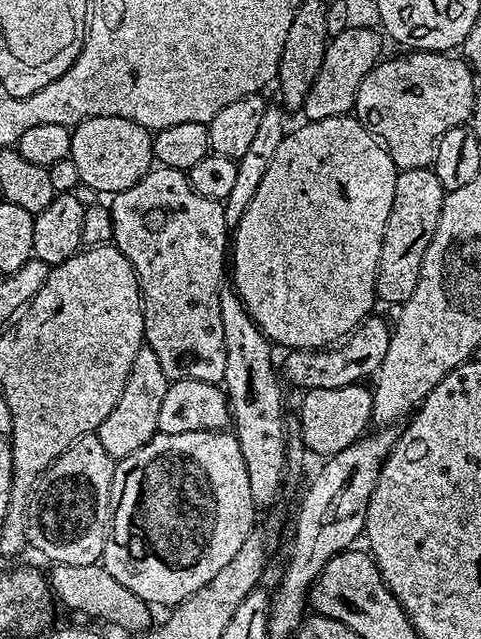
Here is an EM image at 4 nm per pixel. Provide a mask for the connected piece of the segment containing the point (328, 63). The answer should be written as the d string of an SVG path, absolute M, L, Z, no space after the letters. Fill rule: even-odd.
M350 24L341 34L333 34L328 39L328 47L322 56L322 68L318 68L318 76L310 84L308 95L304 101L303 117L309 123L327 118L343 118L353 113L358 96L358 88L362 80L381 61L379 29L371 30L368 26Z

